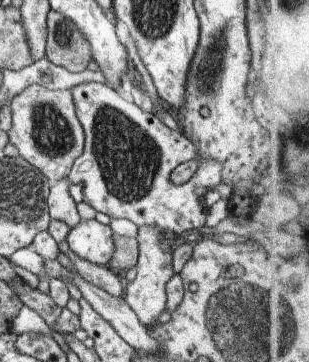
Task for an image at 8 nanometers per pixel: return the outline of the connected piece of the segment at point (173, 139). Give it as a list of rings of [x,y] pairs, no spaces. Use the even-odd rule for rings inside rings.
[[[100,82],[81,83],[72,87],[71,95],[75,104],[77,119],[84,129],[83,153],[71,166],[70,183],[83,185],[83,201],[96,211],[109,215],[110,219],[125,218],[139,227],[155,227],[163,234],[173,237],[185,231],[205,227],[208,209],[203,198],[208,191],[221,182],[223,167],[215,159],[203,159],[195,145],[180,130],[171,131],[155,115],[143,111],[123,92]],[[199,161],[199,169],[188,176],[182,184],[171,181],[171,173],[182,163]]]

